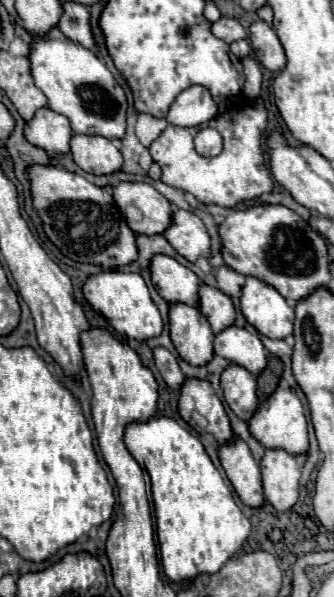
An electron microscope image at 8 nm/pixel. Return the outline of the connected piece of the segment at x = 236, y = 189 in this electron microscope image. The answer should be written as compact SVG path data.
M262 98L246 100L230 106L226 112L204 122L202 128L216 128L224 140L224 148L218 156L206 158L194 150L194 136L198 128L180 128L168 124L162 136L152 142L150 156L162 168L162 182L194 194L202 204L216 204L220 208L234 208L238 202L258 200L262 194L274 190L274 178L266 168L264 138L268 128L268 110Z

